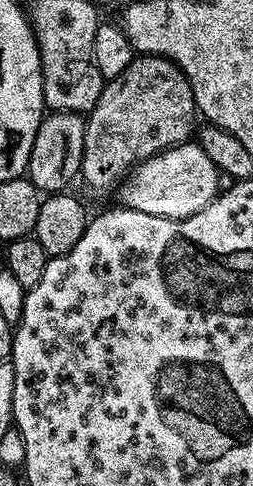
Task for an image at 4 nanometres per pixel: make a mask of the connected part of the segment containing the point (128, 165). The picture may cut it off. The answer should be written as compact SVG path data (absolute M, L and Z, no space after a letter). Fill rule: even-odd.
M134 56L133 62L114 81L108 82L101 90L93 110L87 115L84 133L84 155L81 160L80 176L90 191L105 195L120 186L125 177L147 158L169 149L173 145L184 144L194 134L193 117L198 116L197 104L191 91L191 83L174 61L166 57Z

